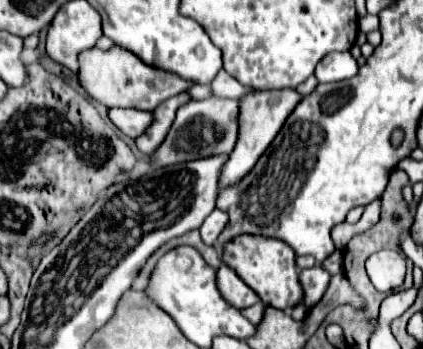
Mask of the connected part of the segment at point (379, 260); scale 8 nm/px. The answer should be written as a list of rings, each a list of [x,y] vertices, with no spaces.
[[[379,251],[367,260],[367,274],[379,292],[400,287],[406,274],[406,257],[400,251]]]

